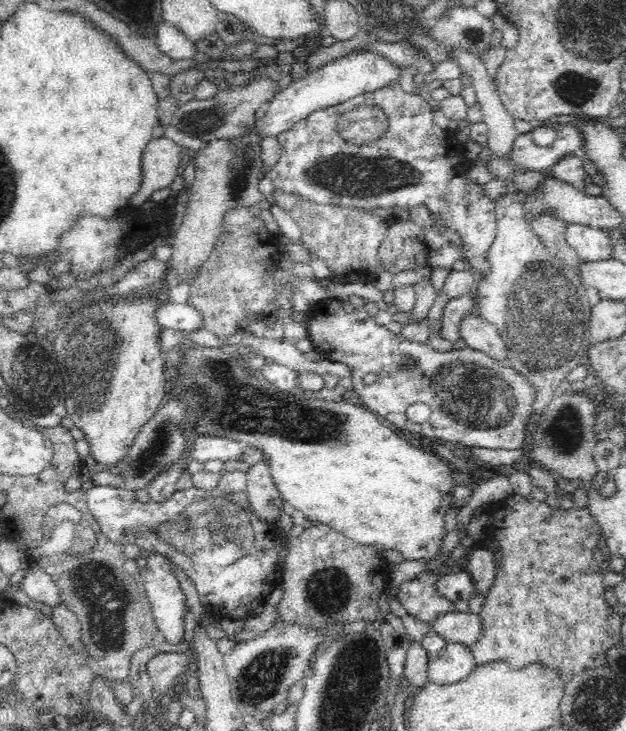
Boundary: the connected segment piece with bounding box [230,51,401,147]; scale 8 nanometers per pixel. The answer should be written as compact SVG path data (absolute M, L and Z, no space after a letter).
M362 51L340 58L336 62L328 62L326 66L322 66L314 72L308 72L304 78L292 81L274 98L273 102L269 103L266 115L257 120L256 135L232 139L230 142L235 142L236 147L250 143L260 145L265 138L277 138L315 110L324 109L355 98L360 94L388 86L390 83L396 82L400 75L400 67L392 65L392 62L386 57L372 52Z

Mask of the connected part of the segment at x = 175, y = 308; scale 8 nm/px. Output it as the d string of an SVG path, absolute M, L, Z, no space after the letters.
M165 302L156 312L156 320L162 328L190 334L202 328L202 315L196 307L188 303Z

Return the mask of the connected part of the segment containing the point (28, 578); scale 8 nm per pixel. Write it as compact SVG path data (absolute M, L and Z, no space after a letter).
M28 564L25 572L20 588L32 601L43 603L49 607L58 607L61 604L59 590L46 572L33 564Z

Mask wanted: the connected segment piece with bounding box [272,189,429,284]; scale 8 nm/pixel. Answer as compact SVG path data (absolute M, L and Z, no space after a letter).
M274 189L273 196L275 205L286 211L296 224L302 229L301 243L320 258L330 268L329 278L336 283L348 284L351 282L372 283L378 278L380 272L393 272L398 274L402 270L416 270L428 267L426 256L426 244L418 242L416 238L416 260L404 260L400 258L394 264L386 264L380 261L377 255L378 248L382 245L388 228L397 219L394 215L374 216L360 208L345 208L343 205L322 205L311 202L302 196L284 192L282 189Z

